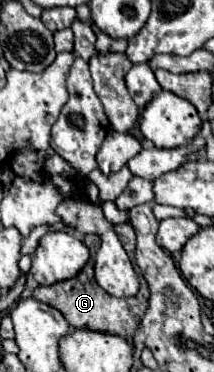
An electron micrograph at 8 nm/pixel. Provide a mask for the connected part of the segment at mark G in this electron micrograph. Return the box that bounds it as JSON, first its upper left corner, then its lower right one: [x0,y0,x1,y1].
[33,235,149,339]

